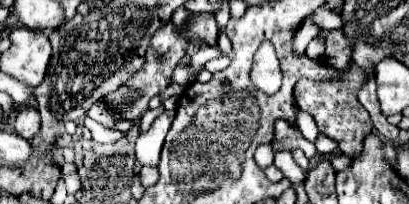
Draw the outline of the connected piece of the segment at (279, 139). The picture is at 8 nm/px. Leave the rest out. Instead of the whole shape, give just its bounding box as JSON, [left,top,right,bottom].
[272,120,316,158]

